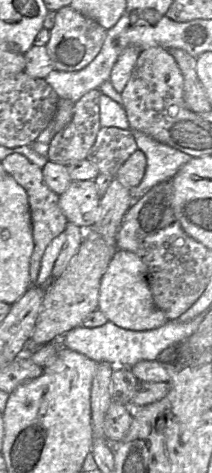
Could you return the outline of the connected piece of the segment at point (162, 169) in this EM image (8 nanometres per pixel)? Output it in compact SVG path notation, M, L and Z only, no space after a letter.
M132 130L132 132L138 149L145 154L147 161L146 171L141 182L130 189L130 194L135 201L143 197L158 183L170 180L192 157L156 141L141 131Z

